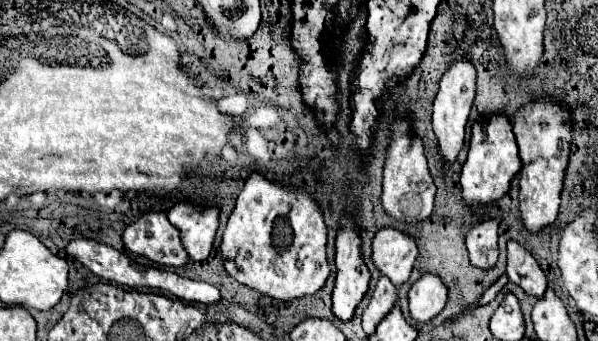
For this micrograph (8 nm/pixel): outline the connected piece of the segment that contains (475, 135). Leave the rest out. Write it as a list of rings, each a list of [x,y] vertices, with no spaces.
[[[490,114],[480,118],[472,126],[472,140],[468,150],[468,160],[462,168],[462,198],[470,204],[488,204],[498,198],[502,198],[508,188],[510,180],[516,176],[516,172],[522,168],[522,160],[518,156],[518,146],[512,134],[512,122],[506,114]]]

